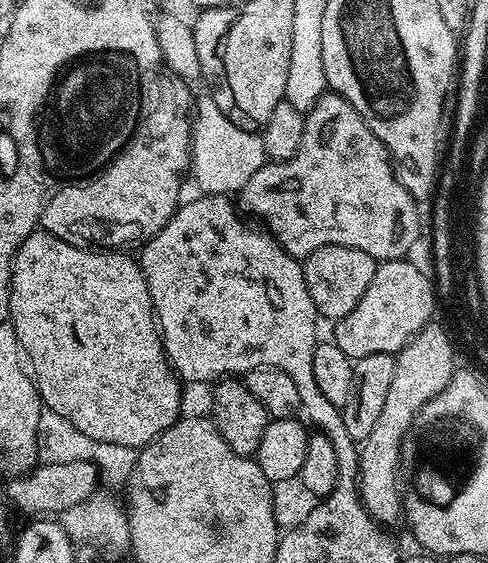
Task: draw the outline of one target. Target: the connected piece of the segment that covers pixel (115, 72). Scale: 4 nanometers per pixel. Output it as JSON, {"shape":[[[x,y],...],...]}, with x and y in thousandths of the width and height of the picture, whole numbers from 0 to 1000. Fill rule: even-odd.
{"shape":[[[260,87],[252,91],[223,91],[219,98],[211,98],[211,105],[174,105],[162,115],[154,115],[150,123],[133,123],[133,108],[109,124],[109,135],[100,139],[100,147],[94,151],[90,172],[84,172],[84,183],[96,183],[92,190],[92,211],[117,211],[117,226],[113,226],[113,290],[100,297],[100,318],[117,325],[131,323],[135,318],[172,318],[189,314],[191,309],[207,306],[234,279],[246,272],[250,261],[264,252],[266,243],[273,240],[273,231],[279,229],[283,213],[289,206],[293,192],[293,142],[289,144],[291,117],[281,103],[281,94],[270,94]]]}

